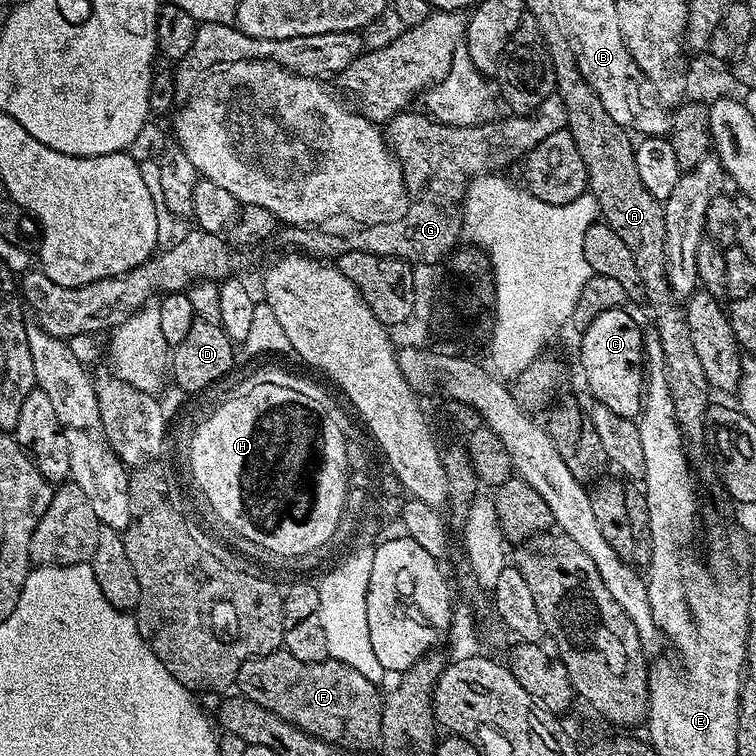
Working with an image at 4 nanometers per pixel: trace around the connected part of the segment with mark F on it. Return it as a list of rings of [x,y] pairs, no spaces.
[[[286,650],[271,652],[248,660],[240,671],[238,688],[249,700],[274,710],[278,718],[286,718],[306,734],[347,748],[349,753],[379,749],[382,744],[381,689],[370,678],[362,678],[354,666],[346,666],[331,658],[322,662],[302,662]]]

